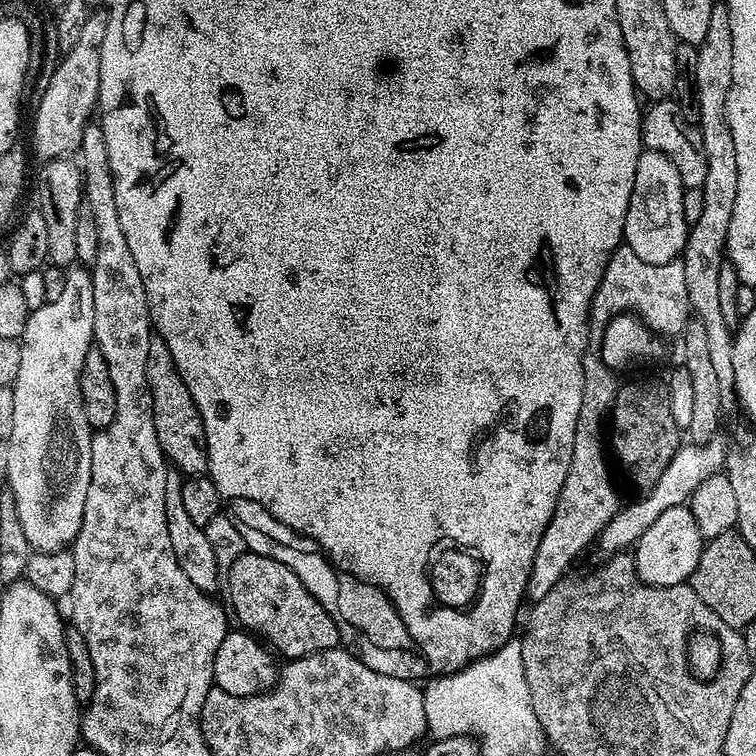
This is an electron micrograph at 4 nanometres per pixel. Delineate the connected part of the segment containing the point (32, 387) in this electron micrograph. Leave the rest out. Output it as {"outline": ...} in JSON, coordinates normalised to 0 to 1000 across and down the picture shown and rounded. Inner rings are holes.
{"outline":[[[115,353],[89,356],[78,394],[53,409],[38,411],[34,437],[25,454],[29,476],[22,500],[13,509],[19,526],[19,563],[8,578],[8,646],[17,651],[24,687],[40,725],[48,730],[83,730],[101,716],[108,696],[108,680],[114,675],[114,651],[119,648],[122,636],[119,611],[124,569],[114,558],[106,515],[108,479],[114,479],[114,468],[124,458],[124,373]]]}

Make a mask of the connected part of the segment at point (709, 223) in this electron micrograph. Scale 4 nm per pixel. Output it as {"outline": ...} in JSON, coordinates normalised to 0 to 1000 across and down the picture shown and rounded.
{"outline":[[[948,3],[939,19],[939,36],[934,38],[934,50],[923,61],[923,87],[918,87],[917,103],[921,104],[921,134],[926,157],[923,168],[929,177],[929,193],[934,197],[934,241],[929,249],[929,284],[923,294],[914,298],[907,315],[907,325],[902,335],[902,358],[907,366],[907,389],[913,389],[914,417],[919,419],[930,435],[934,437],[937,466],[950,493],[950,512],[954,517],[954,536],[972,536],[974,507],[971,505],[971,468],[968,467],[970,435],[955,421],[950,385],[950,361],[960,348],[960,310],[966,310],[966,283],[971,283],[971,261],[976,258],[976,208],[971,198],[971,177],[966,177],[963,160],[963,131],[966,130],[966,108],[971,98],[971,49],[966,45],[966,24],[963,12],[956,4]]]}

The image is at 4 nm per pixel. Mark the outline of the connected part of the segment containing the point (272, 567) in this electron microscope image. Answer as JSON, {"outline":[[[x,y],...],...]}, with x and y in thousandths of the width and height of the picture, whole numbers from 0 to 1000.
{"outline":[[[324,728],[315,743],[299,754],[299,772],[300,767],[310,815],[312,808],[313,817],[324,825],[319,827],[329,837],[353,849],[366,864],[370,861],[376,870],[430,862],[451,851],[442,817],[437,817],[426,796],[421,796],[421,791],[415,791],[410,780],[399,775],[394,759],[389,759],[384,749],[373,749],[373,743],[362,738]]]}

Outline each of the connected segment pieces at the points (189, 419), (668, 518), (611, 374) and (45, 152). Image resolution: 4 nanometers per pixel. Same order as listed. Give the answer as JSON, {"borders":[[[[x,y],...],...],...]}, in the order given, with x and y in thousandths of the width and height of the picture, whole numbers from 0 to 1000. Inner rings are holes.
{"borders":[[[[205,442],[198,447],[198,463],[193,468],[193,505],[198,511],[204,537],[204,569],[209,574],[217,607],[245,631],[271,628],[275,623],[275,591],[267,548],[241,495],[235,495],[235,484],[230,484],[230,474],[225,474],[220,452]]],[[[898,667],[878,675],[860,696],[860,701],[854,701],[854,706],[849,706],[849,712],[839,721],[843,767],[848,772],[872,778],[914,769],[933,718],[933,709],[926,705],[923,690],[910,669]]],[[[779,454],[778,464],[772,468],[772,520],[770,521],[770,542],[765,542],[765,563],[759,563],[759,601],[754,601],[754,627],[749,627],[749,638],[743,643],[743,653],[738,653],[738,664],[722,701],[717,706],[717,717],[712,717],[712,733],[706,733],[706,749],[698,766],[700,795],[708,796],[722,791],[728,780],[743,766],[753,761],[751,750],[761,735],[767,735],[778,724],[790,718],[794,702],[815,684],[823,671],[823,660],[810,642],[810,630],[804,626],[802,598],[802,557],[806,554],[810,534],[815,530],[817,517],[816,493],[804,487],[794,476],[792,454]]],[[[118,15],[114,30],[108,33],[108,41],[103,56],[91,69],[83,70],[79,86],[69,95],[58,123],[53,127],[53,139],[48,143],[48,160],[42,164],[42,185],[48,189],[48,201],[58,206],[60,213],[89,208],[104,197],[108,188],[108,172],[123,157],[130,143],[132,130],[132,94],[135,93],[135,54],[140,52],[140,34],[143,33],[142,15]]]]}

